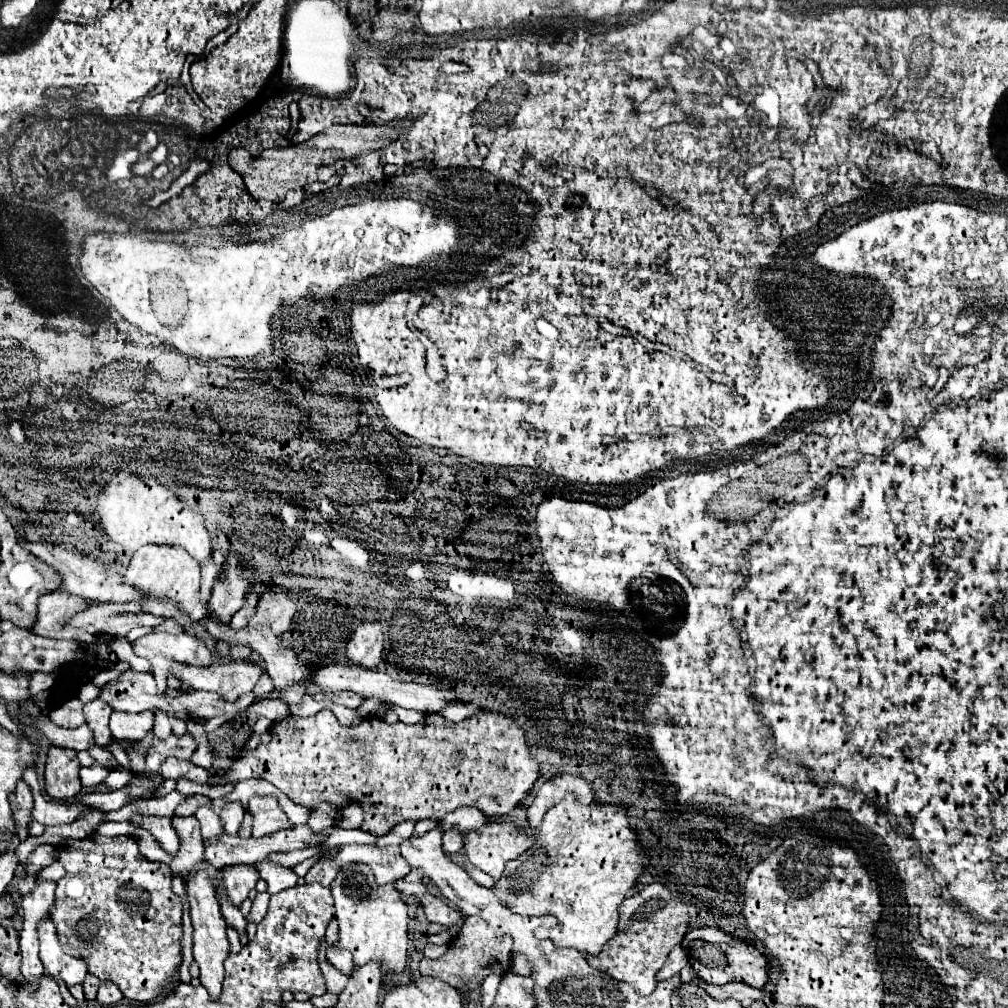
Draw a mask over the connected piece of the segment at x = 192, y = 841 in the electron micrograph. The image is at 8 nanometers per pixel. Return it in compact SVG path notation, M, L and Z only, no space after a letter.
M173 817L173 827L179 835L179 853L175 857L169 857L167 863L177 873L189 873L197 871L201 867L207 867L207 861L203 857L203 837L199 831L199 821L191 817Z

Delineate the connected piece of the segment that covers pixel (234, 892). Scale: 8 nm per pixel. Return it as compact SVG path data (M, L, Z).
M231 865L231 867L223 867L221 873L229 901L233 905L241 905L247 899L249 891L255 887L255 883L261 879L257 877L257 865Z

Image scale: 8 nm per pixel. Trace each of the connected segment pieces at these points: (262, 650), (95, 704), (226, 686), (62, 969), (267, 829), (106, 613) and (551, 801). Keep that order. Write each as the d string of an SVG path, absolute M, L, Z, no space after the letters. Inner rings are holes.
M205 617L205 619L199 619L197 623L203 625L203 627L207 629L207 633L211 633L211 635L213 635L215 639L219 639L219 641L229 641L229 643L233 643L233 645L251 645L251 649L257 651L257 653L261 655L263 663L267 665L267 673L271 675L273 685L281 689L281 699L283 699L285 703L289 703L289 701L299 703L299 701L301 701L301 697L305 695L305 687L299 683L299 679L303 677L303 671L301 671L301 665L299 665L299 661L297 661L297 655L295 655L295 651L289 649L277 635L273 635L273 633L269 631L269 627L265 627L265 625L257 625L257 627L245 625L245 627L241 627L241 629L233 629L229 623L225 623L225 625L217 623L215 617Z
M89 701L85 703L85 715L87 715L87 725L93 729L95 733L95 741L97 745L105 745L111 737L111 731L109 731L109 715L111 715L111 707L105 705L105 701Z
M233 661L233 663L219 663L213 667L191 667L191 665L173 665L173 675L183 681L191 683L195 689L217 691L225 701L235 701L243 693L253 691L263 667L253 665L247 661Z
M51 919L41 921L41 925L37 925L37 933L39 933L39 943L41 943L39 955L45 965L45 971L59 975L65 981L65 985L83 983L87 975L87 965L85 961L75 959L61 949L57 933L55 933L55 925L51 923Z
M253 797L253 801L249 801L247 811L253 815L251 837L255 837L255 839L289 827L289 819L287 819L285 811L279 807L275 797ZM281 819L285 821L283 827L281 827Z
M99 603L75 615L71 619L71 625L83 627L93 635L107 633L107 635L125 637L135 627L157 627L163 621L165 617L157 617L153 613L143 611L139 603L123 603L123 605Z
M561 773L541 785L537 796L527 809L527 817L531 827L539 827L545 813L559 803L565 795L577 795L579 803L591 803L595 799L593 787L575 773Z

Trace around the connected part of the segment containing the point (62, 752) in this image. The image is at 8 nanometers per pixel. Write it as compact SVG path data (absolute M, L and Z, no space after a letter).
M51 747L45 765L45 789L55 799L73 799L81 791L77 751Z

